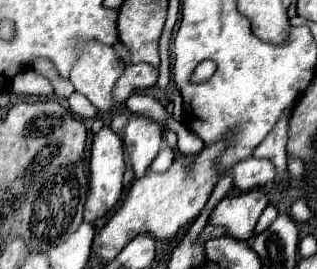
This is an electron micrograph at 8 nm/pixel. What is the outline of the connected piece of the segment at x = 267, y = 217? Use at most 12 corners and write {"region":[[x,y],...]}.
{"region":[[269,206],[263,210],[255,234],[261,234],[271,226],[271,222],[277,216],[275,206]]}

